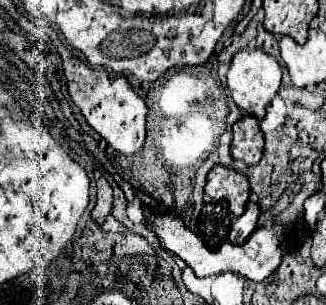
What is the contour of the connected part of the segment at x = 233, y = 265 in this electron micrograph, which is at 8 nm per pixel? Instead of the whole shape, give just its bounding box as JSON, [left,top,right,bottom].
[147,210,309,282]

